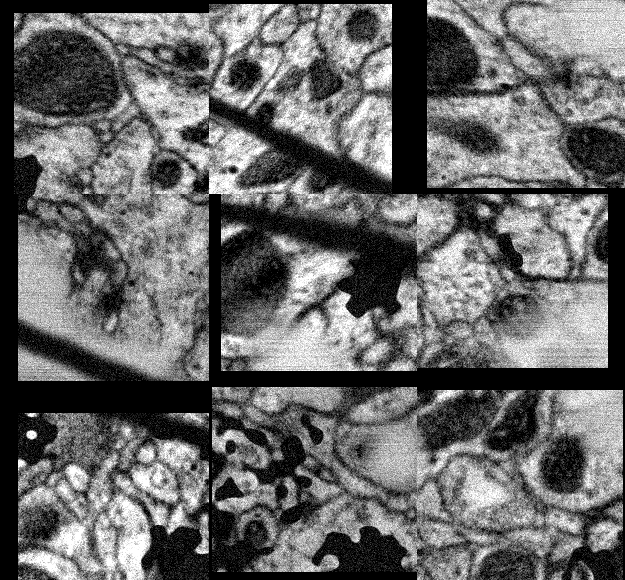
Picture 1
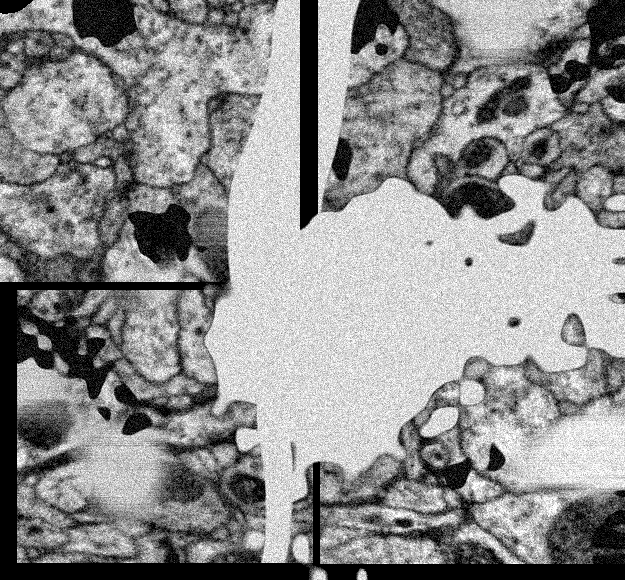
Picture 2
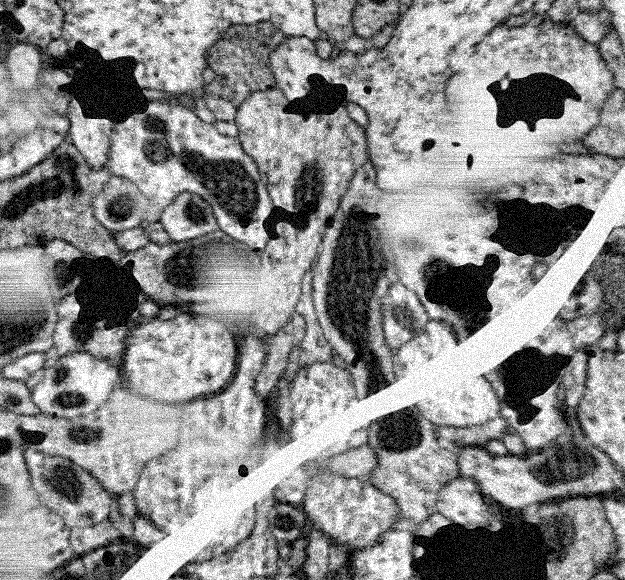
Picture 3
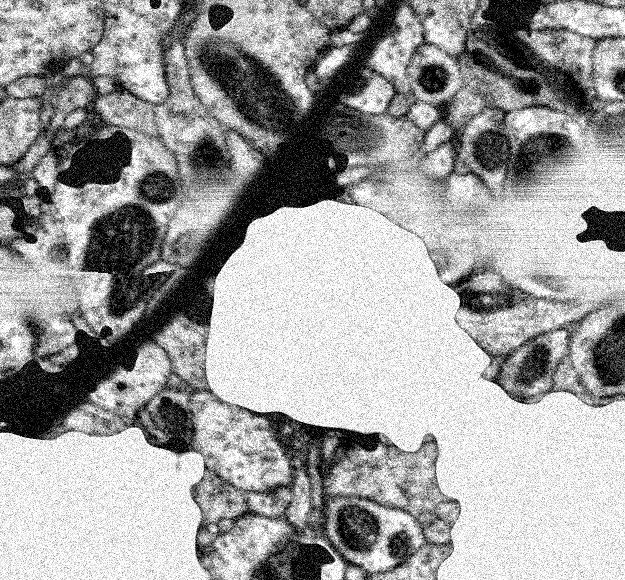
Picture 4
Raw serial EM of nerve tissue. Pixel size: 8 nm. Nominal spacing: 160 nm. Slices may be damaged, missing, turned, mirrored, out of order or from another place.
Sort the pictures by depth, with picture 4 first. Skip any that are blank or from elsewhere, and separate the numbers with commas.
4, 3, 2, 1

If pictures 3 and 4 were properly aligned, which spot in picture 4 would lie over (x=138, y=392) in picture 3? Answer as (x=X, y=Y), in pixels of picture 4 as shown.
(x=454, y=268)

